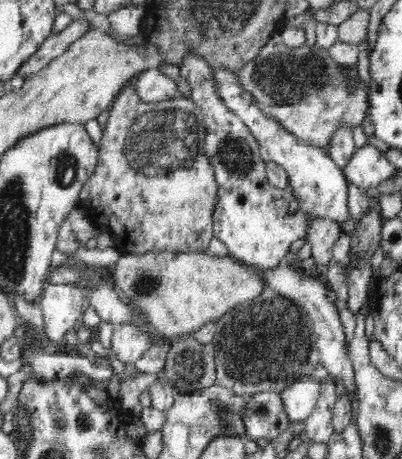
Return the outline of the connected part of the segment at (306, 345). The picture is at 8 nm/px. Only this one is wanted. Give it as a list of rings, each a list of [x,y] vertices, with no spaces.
[[[266,288],[260,297],[228,310],[218,318],[216,323],[217,330],[212,343],[216,365],[214,383],[230,389],[234,395],[250,396],[256,392],[261,393],[266,390],[266,386],[270,392],[279,393],[284,388],[284,384],[280,382],[293,383],[303,377],[310,377],[312,370],[320,363],[314,327],[308,314],[294,300],[283,297],[274,290]]]

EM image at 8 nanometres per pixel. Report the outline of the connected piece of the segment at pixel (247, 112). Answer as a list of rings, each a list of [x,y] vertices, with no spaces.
[[[213,66],[214,79],[218,83],[218,95],[234,114],[250,129],[259,144],[261,157],[267,161],[274,161],[286,171],[289,181],[288,189],[295,196],[299,210],[309,218],[326,219],[341,225],[351,218],[349,208],[348,181],[343,170],[328,156],[326,150],[304,144],[297,136],[291,134],[270,118],[267,118],[255,103],[249,92],[245,92],[237,80],[234,72],[221,66]]]

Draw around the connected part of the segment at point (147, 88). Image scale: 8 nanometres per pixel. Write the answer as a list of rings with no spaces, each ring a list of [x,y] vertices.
[[[158,67],[138,74],[133,84],[140,100],[146,103],[178,97],[176,81],[164,75]]]

